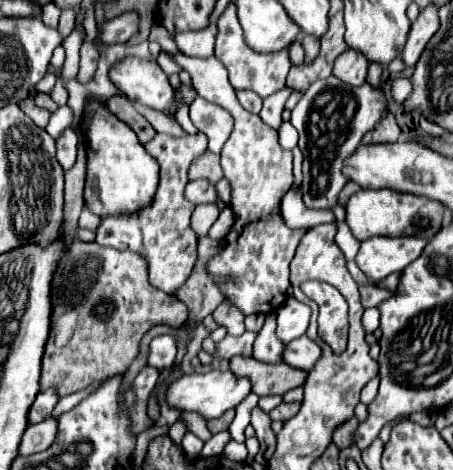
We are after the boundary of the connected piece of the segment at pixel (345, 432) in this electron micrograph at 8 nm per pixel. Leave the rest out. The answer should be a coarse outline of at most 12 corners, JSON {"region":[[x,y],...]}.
{"region":[[358,419],[334,431],[334,443],[346,449],[354,443]]}

